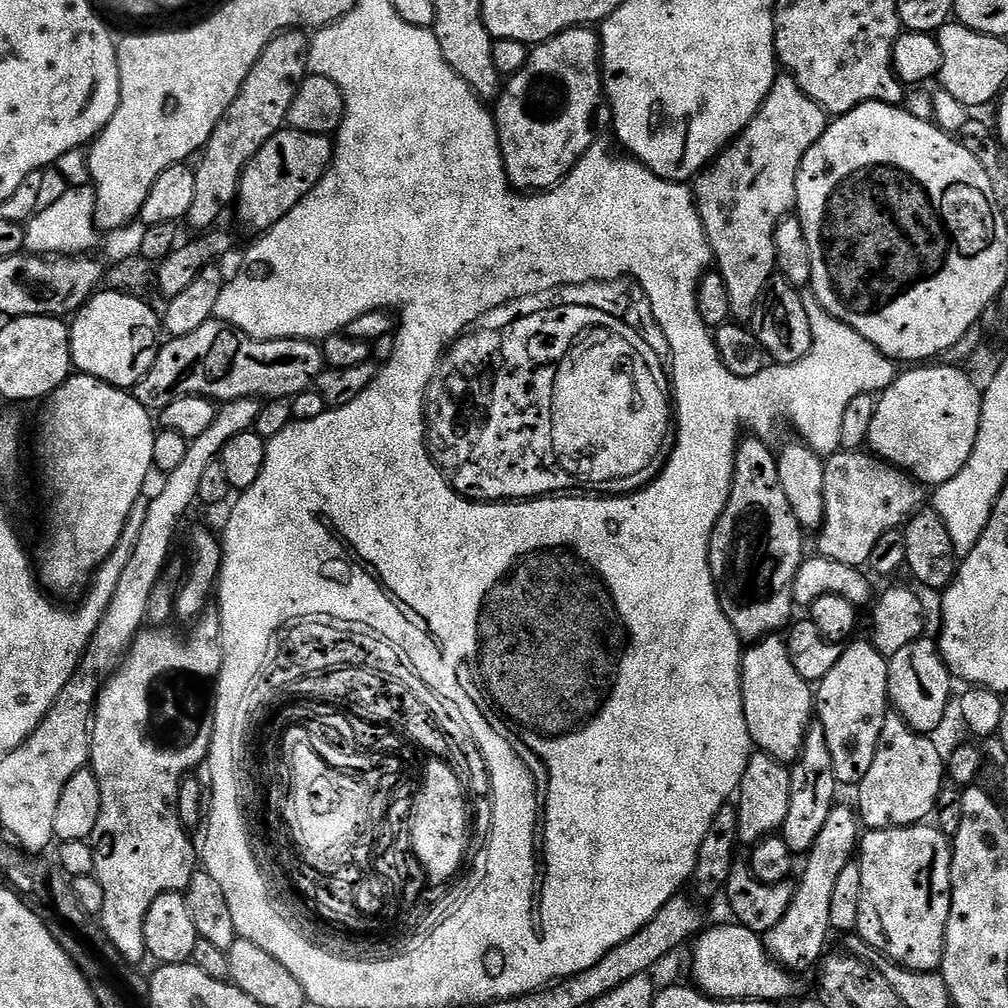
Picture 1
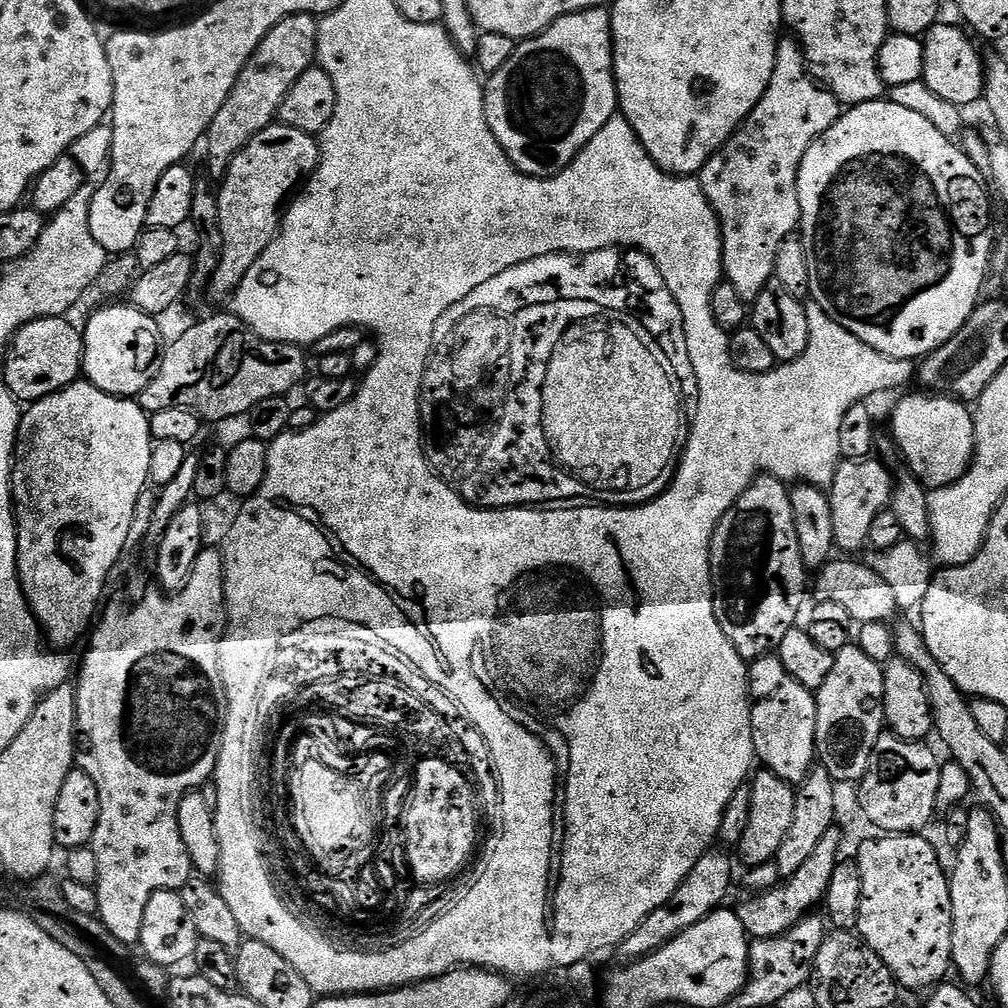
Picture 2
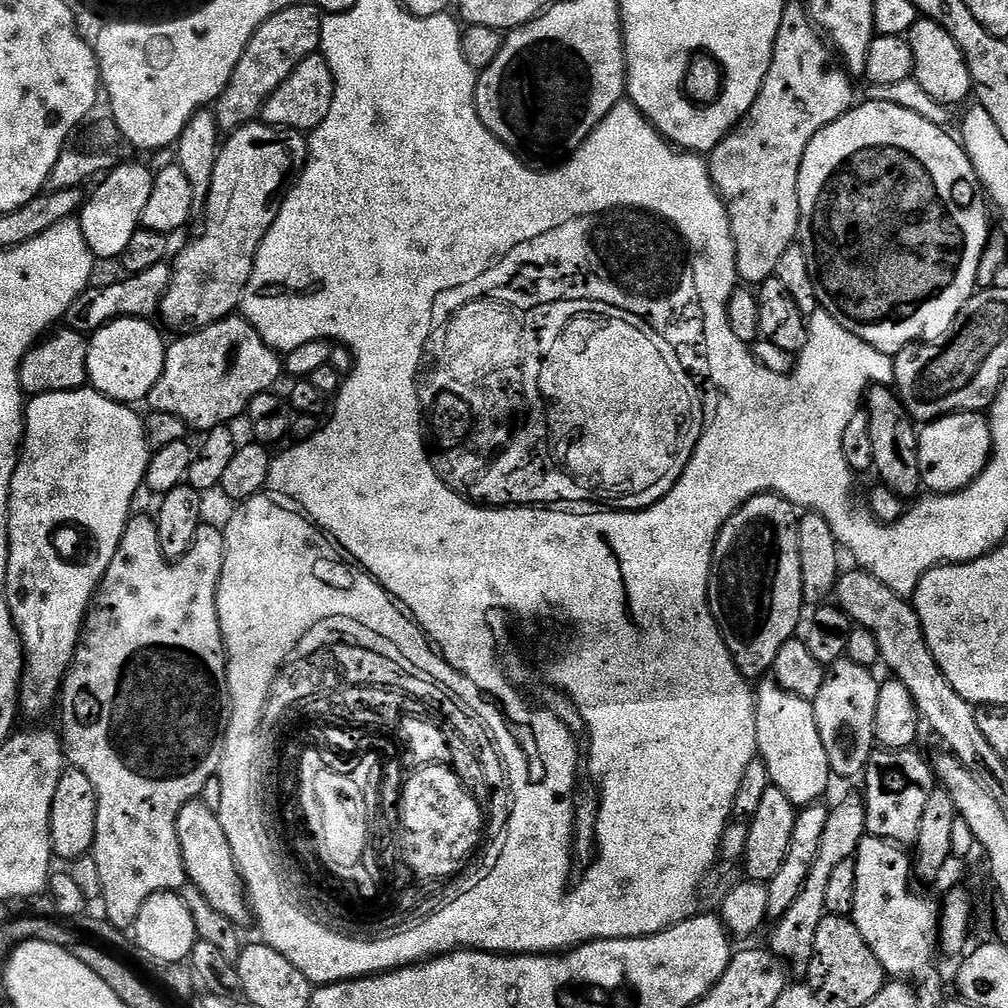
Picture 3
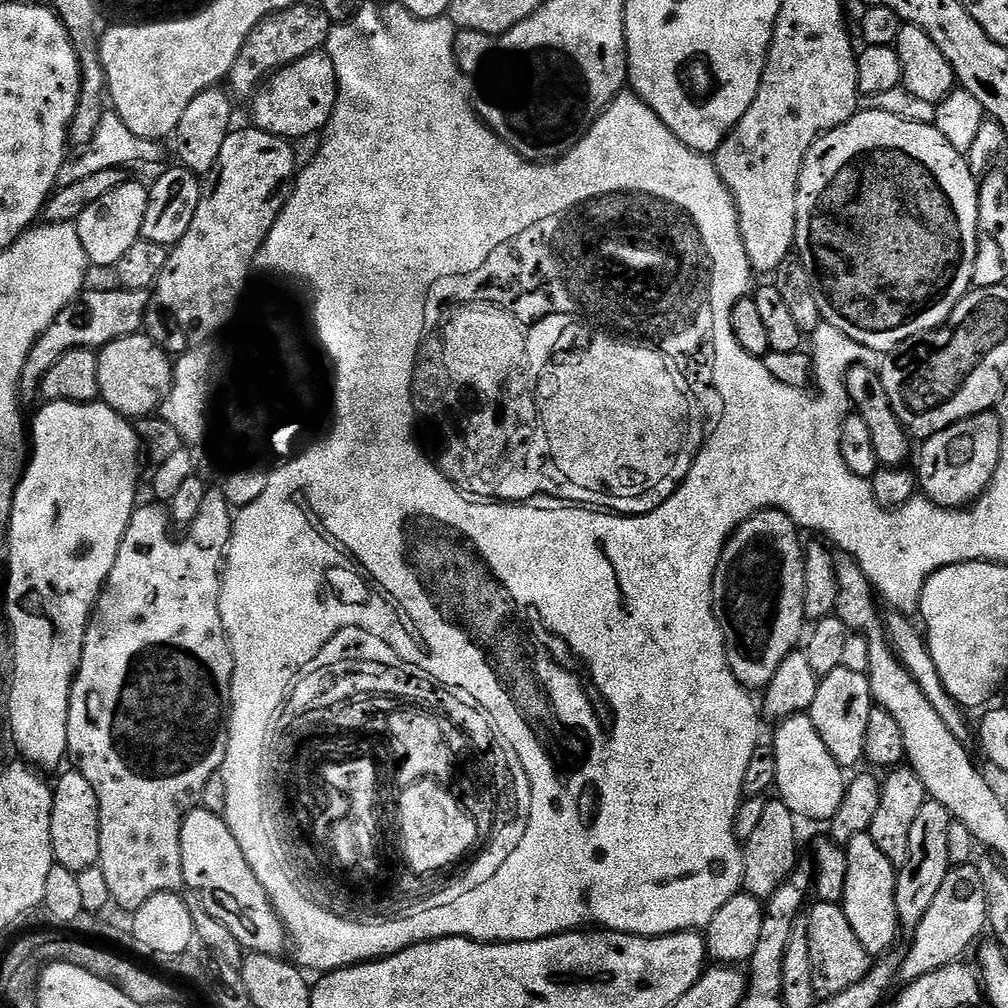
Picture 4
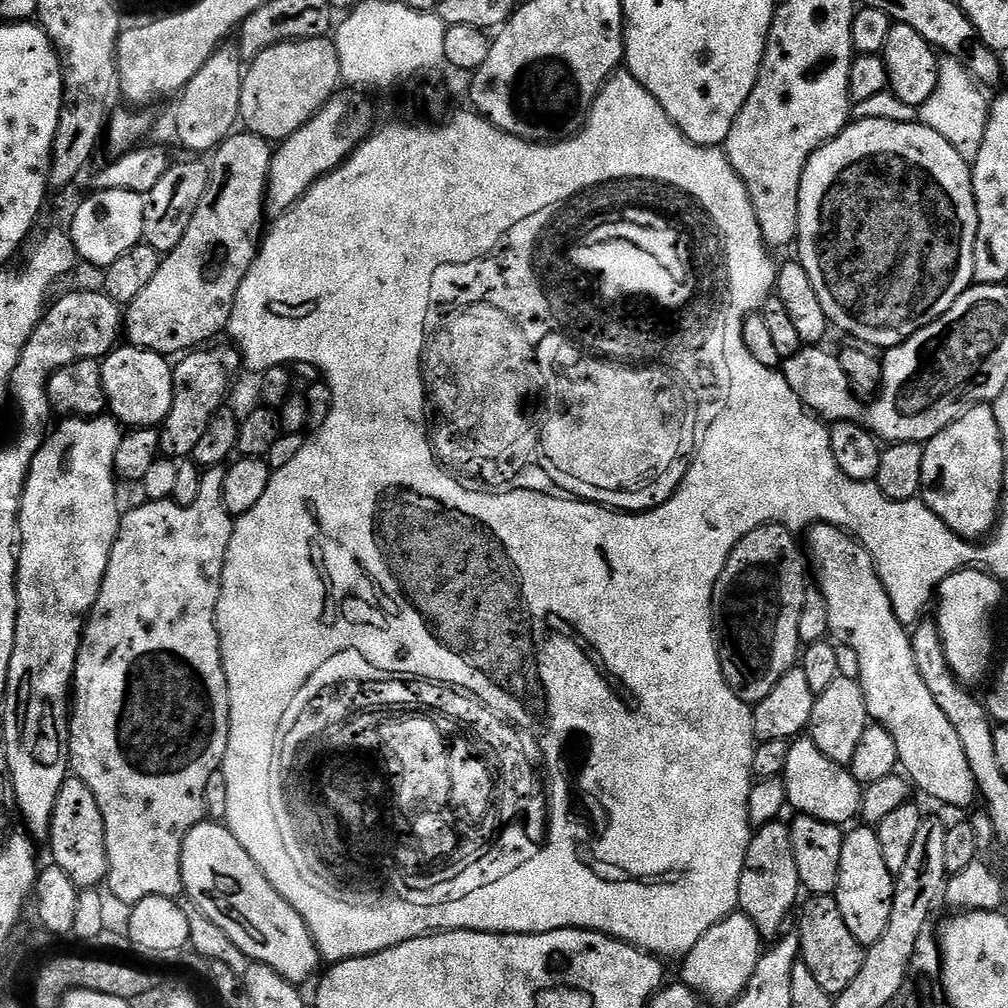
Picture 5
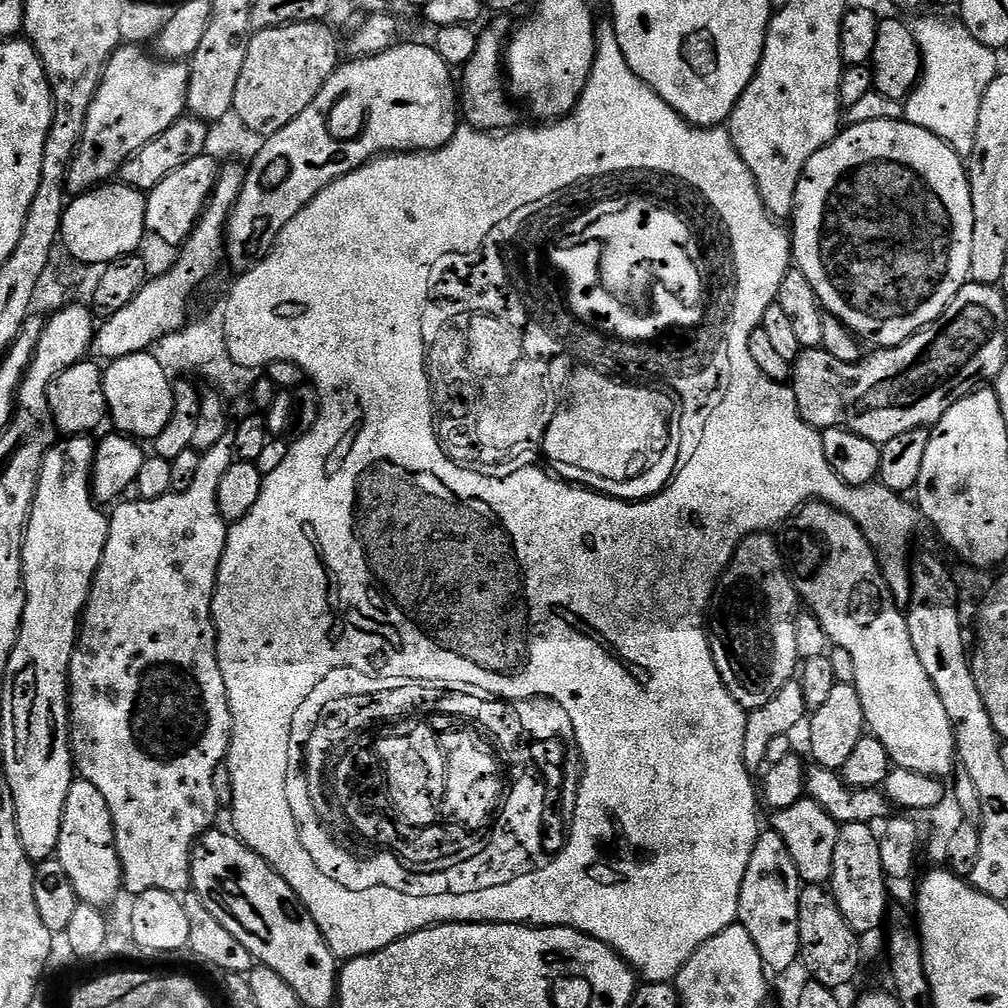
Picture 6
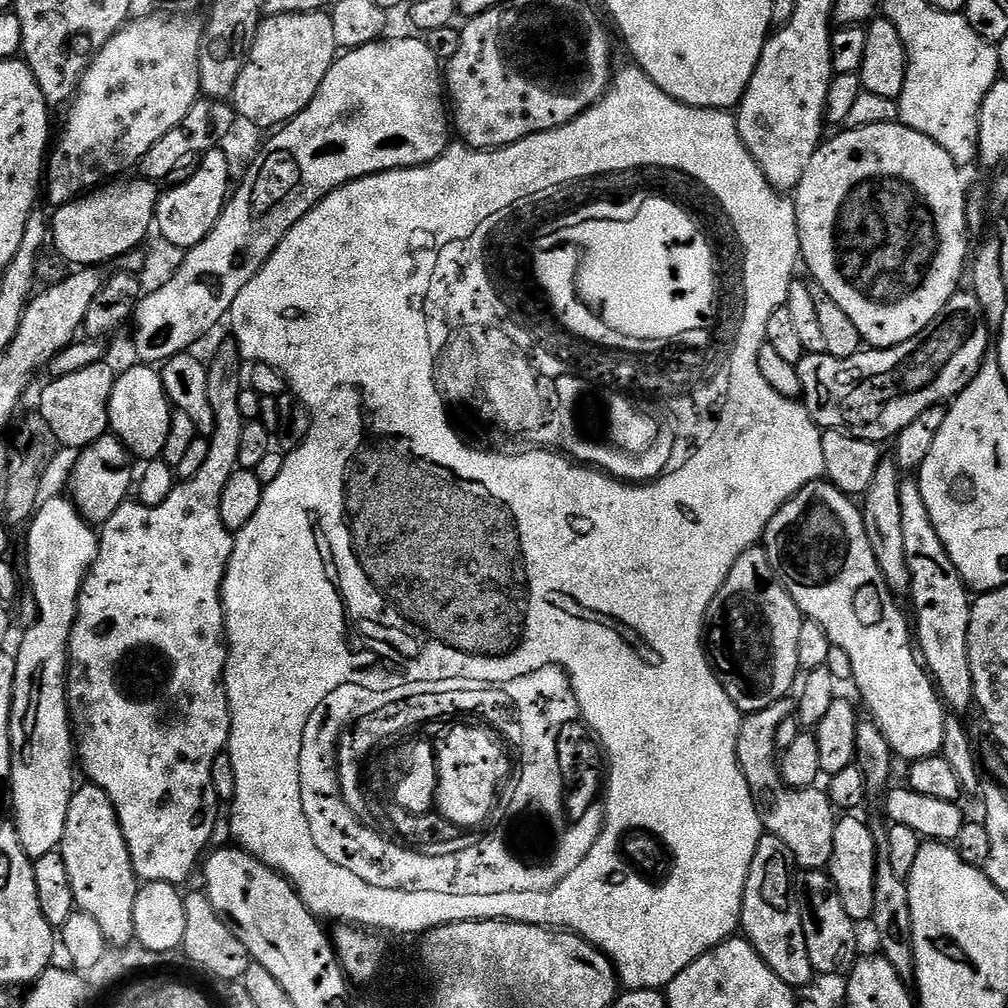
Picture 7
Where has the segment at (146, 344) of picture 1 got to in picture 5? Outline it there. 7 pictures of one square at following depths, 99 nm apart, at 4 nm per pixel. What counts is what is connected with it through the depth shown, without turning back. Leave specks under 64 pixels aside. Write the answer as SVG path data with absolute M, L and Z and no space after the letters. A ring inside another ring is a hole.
M120 346L103 357L100 369L107 411L121 425L135 430L163 424L174 398L173 365L165 357L145 348Z

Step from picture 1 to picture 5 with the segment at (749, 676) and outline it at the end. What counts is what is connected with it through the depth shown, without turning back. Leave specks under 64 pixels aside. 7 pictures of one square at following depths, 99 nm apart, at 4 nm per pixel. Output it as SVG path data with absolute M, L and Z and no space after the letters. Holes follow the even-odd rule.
M797 738L789 743L782 779L788 795L788 808L794 810L793 813L841 826L851 825L851 820L855 821L860 815L864 788L854 778L851 767L826 758L811 738Z

